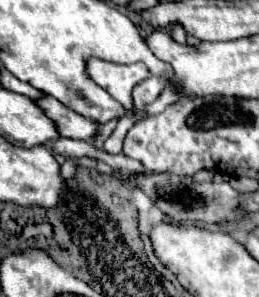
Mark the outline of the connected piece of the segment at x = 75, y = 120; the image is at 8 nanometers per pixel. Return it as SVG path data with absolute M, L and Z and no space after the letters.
M42 96L34 100L38 108L54 122L58 136L62 138L76 138L76 140L90 140L98 132L98 124L76 114L74 110L66 108L62 102L54 100L52 96Z

